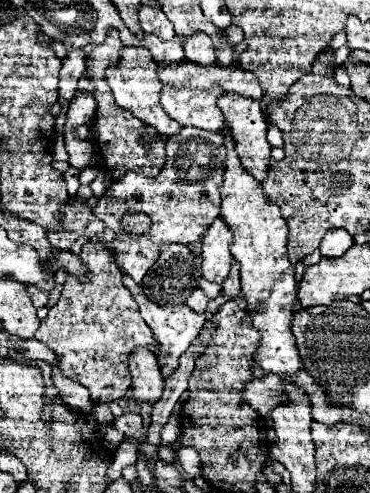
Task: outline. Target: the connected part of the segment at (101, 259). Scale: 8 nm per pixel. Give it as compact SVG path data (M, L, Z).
M85 243L81 259L89 269L87 281L81 283L73 277L65 281L57 305L41 321L35 339L59 355L59 367L65 377L87 387L93 401L109 403L125 397L131 387L129 357L133 349L147 347L155 355L159 351L155 351L155 335L151 335L135 299L121 281L121 271L113 255L103 245Z

